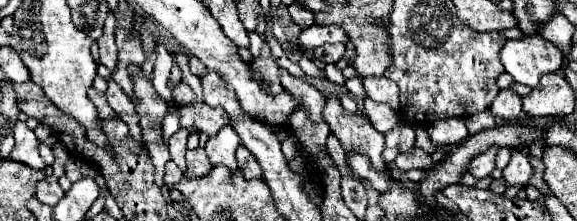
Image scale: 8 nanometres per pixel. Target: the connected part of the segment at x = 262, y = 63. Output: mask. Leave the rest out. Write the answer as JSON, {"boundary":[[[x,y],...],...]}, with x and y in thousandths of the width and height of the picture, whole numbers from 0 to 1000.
{"boundary":[[[463,190],[456,199],[449,262],[442,262],[435,299],[438,299],[438,308],[456,344],[456,362],[466,380],[463,407],[466,407],[470,425],[484,425],[484,416],[490,407],[490,389],[487,389],[487,371],[484,371],[484,299],[480,299],[477,262],[470,253],[470,226],[466,226],[466,199],[463,199]]]}

